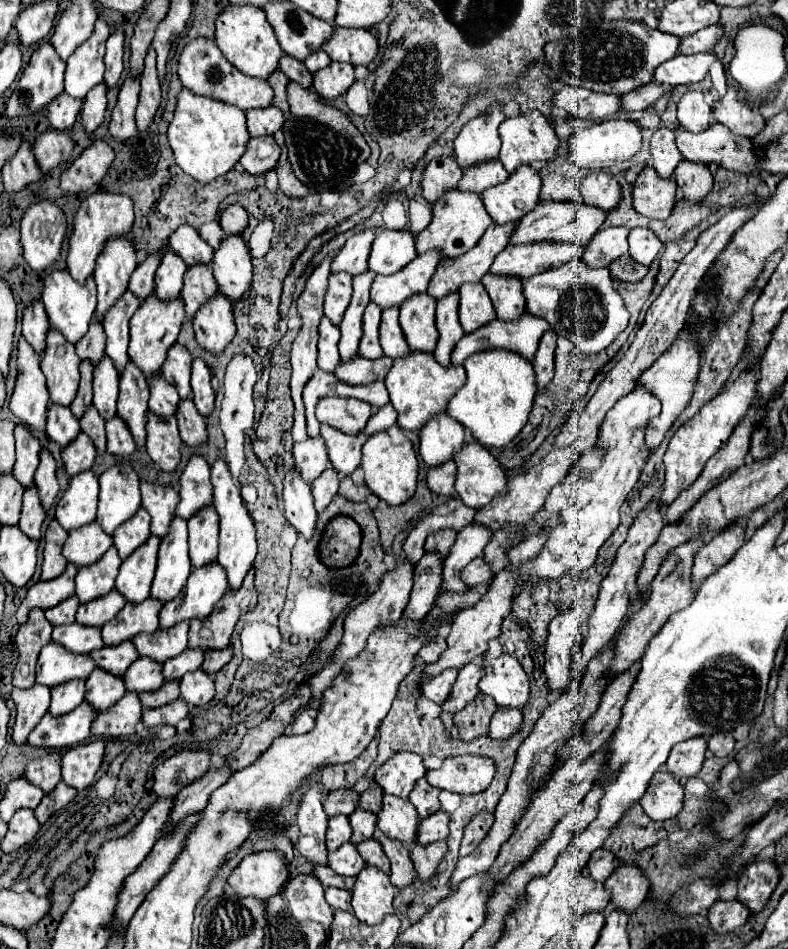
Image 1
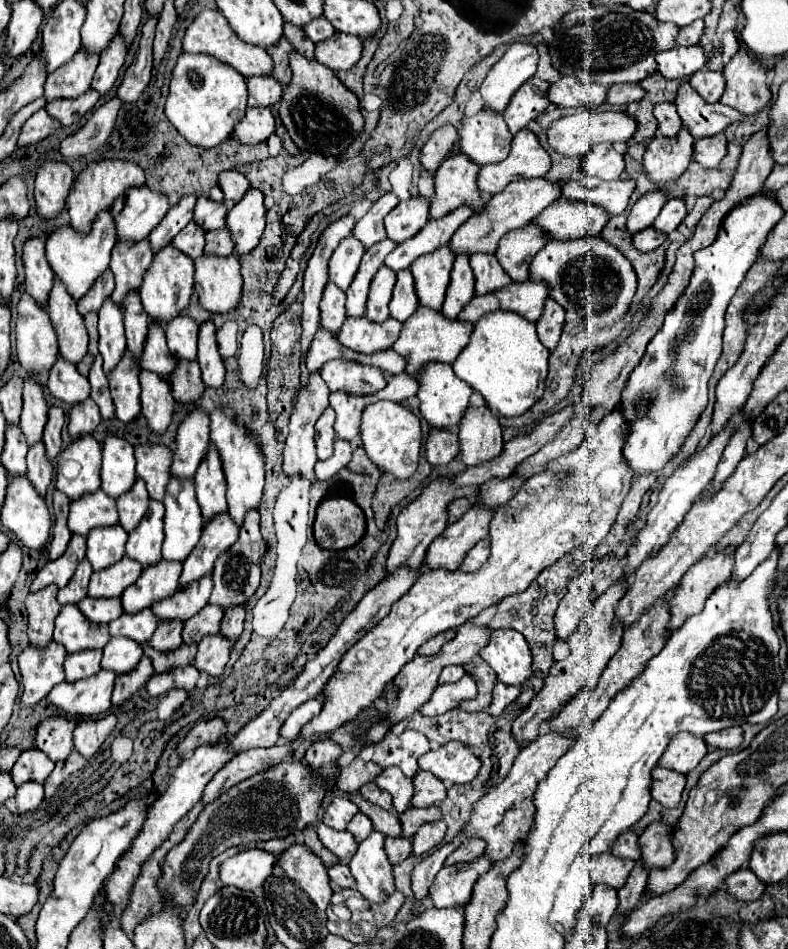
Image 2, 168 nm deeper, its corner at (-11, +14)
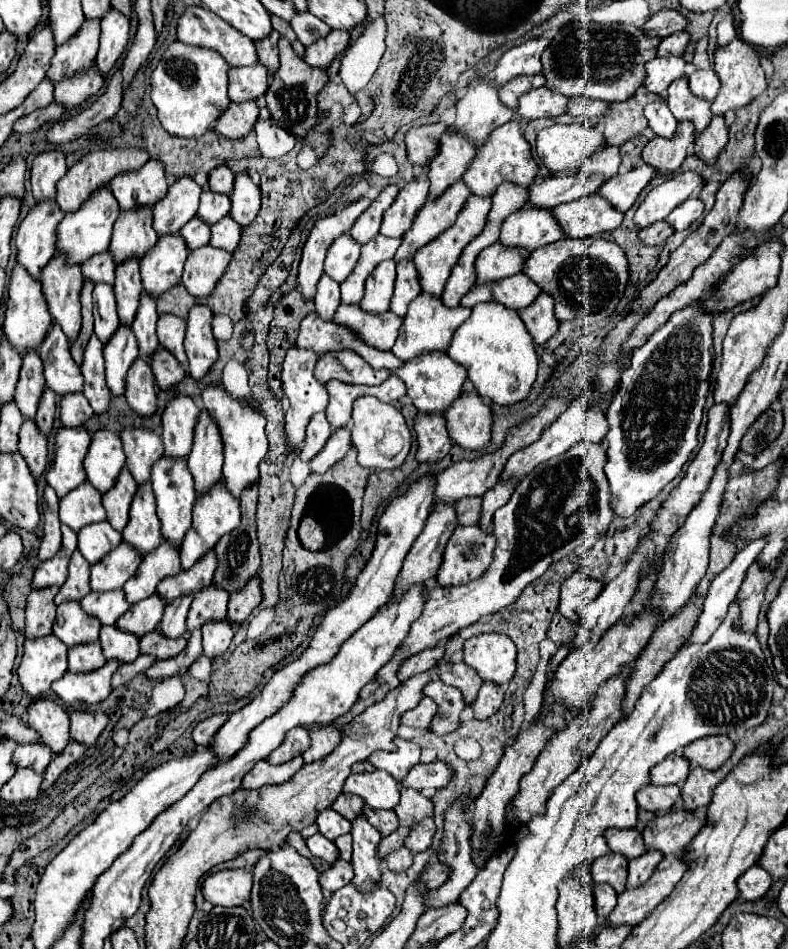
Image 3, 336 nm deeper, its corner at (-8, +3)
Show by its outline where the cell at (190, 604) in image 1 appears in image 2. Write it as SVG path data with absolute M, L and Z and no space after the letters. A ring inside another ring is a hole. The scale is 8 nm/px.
M219 514L215 522L205 522L199 546L195 546L195 550L191 550L191 554L183 560L183 574L179 578L179 586L187 586L211 574L215 560L235 542L237 536L239 526L231 522L229 514Z

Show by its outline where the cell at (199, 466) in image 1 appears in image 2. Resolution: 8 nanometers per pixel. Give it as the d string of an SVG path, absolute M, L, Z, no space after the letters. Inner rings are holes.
M191 410L177 428L171 474L177 478L193 478L201 458L209 446L209 414L205 410Z

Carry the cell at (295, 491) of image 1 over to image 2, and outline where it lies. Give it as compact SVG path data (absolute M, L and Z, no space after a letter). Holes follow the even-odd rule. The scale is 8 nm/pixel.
M309 372L307 384L301 382L299 386L299 394L295 396L295 406L289 418L289 436L285 440L285 450L283 450L283 470L293 476L293 474L303 474L307 480L315 480L315 472L313 466L317 462L317 454L315 454L315 422L319 418L319 414L329 406L329 390L327 384L323 382L323 378L319 376L319 372Z

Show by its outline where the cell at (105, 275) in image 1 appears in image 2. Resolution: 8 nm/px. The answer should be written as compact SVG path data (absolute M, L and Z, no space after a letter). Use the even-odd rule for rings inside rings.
M147 184L133 186L113 206L117 238L133 242L147 238L167 210L169 198L163 192L151 190Z

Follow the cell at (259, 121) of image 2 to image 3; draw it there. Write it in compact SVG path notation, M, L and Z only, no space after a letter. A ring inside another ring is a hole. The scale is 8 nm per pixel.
M246 101L246 105L230 105L228 113L220 117L216 123L216 131L228 139L242 139L254 131L260 109L254 101Z

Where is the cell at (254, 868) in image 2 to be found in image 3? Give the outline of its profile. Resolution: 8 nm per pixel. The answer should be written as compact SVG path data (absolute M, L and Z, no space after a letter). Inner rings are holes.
M226 869L206 877L202 885L204 899L212 905L234 907L250 901L252 873L248 869Z

